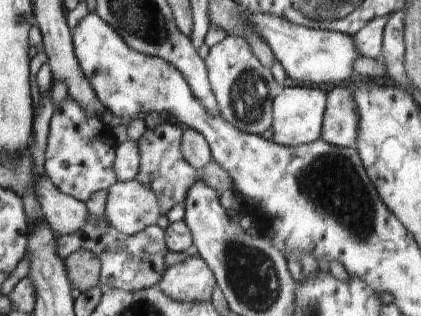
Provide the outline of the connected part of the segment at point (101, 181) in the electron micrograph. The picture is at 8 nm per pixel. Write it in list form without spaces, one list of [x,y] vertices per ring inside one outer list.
[[[69,95],[54,108],[44,156],[45,175],[63,194],[78,198],[80,202],[86,202],[96,191],[108,190],[118,180],[113,169],[116,147],[109,142],[100,116],[86,110]]]

